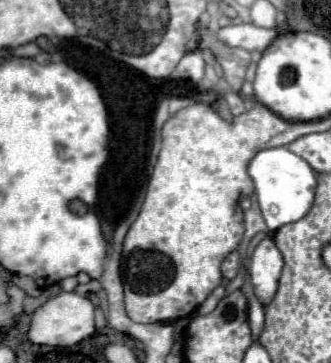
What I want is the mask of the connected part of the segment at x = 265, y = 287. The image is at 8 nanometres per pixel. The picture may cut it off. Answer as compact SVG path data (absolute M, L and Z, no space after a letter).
M267 236L261 240L251 256L251 284L257 290L257 296L263 304L269 304L277 290L277 280L283 268L281 252L273 244L273 238Z

